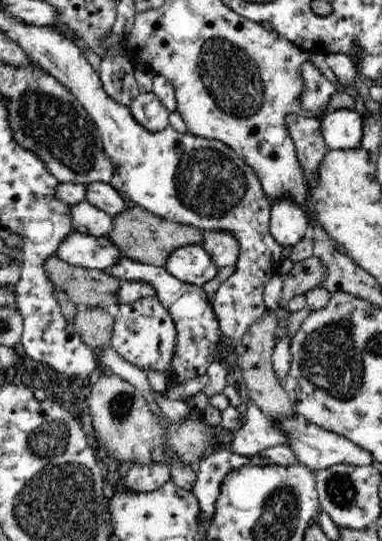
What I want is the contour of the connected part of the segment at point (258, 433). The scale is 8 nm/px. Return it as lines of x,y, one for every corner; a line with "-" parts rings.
241,390
243,408
246,411
246,421
234,431
230,442
230,452
240,456
254,456
272,445
288,445
286,433
278,431
267,416
254,404
250,397

